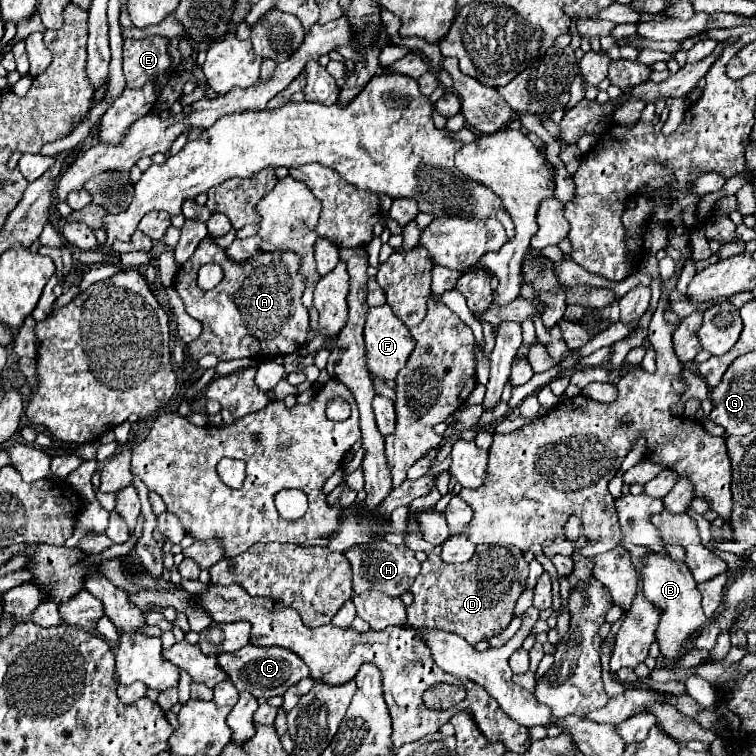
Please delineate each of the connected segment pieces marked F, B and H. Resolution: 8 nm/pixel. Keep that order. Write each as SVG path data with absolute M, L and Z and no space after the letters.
M389 305L371 307L365 321L365 347L367 347L367 361L371 367L371 375L381 381L393 381L397 373L405 367L413 347L415 339L411 339L411 333L407 325L391 311Z
M649 553L645 557L643 569L643 593L647 601L651 601L661 611L659 625L655 631L661 657L667 663L677 663L685 655L689 643L693 643L693 635L699 635L703 623L707 621L701 609L701 593L697 591L697 583L685 563L677 563L671 557L659 553Z
M381 541L375 549L361 549L351 547L345 551L345 557L349 559L353 567L353 593L361 595L367 591L381 591L387 595L403 595L409 591L411 583L415 581L415 575L421 571L421 563L415 559L415 553L405 545L391 545L387 541Z

